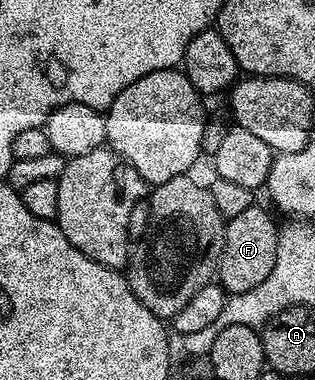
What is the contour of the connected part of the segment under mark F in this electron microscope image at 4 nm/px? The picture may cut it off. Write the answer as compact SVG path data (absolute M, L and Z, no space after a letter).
M255 202L251 203L249 210L237 214L237 218L226 221L223 249L217 269L218 283L222 284L226 292L232 296L245 294L253 290L253 286L261 286L261 282L269 278L273 262L277 262L280 231L280 225L275 225L274 218Z

